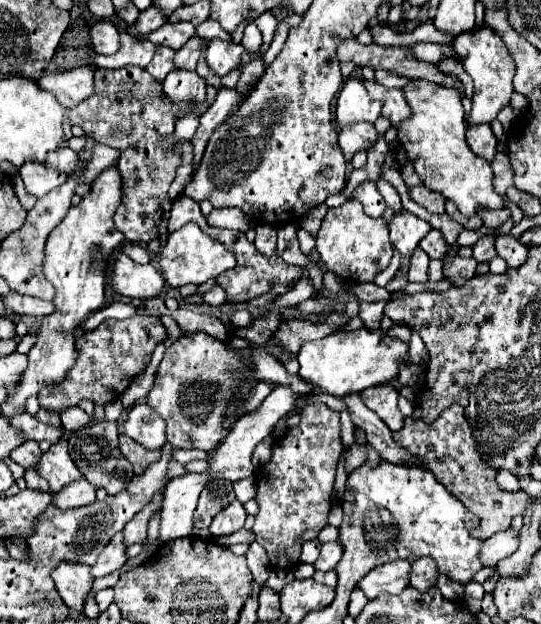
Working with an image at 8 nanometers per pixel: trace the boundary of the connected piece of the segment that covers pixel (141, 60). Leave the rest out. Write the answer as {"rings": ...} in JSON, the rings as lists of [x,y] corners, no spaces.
{"rings":[[[121,33],[121,47],[115,55],[97,55],[95,65],[103,69],[119,69],[123,65],[147,67],[155,55],[155,45],[149,39],[135,39]]]}

